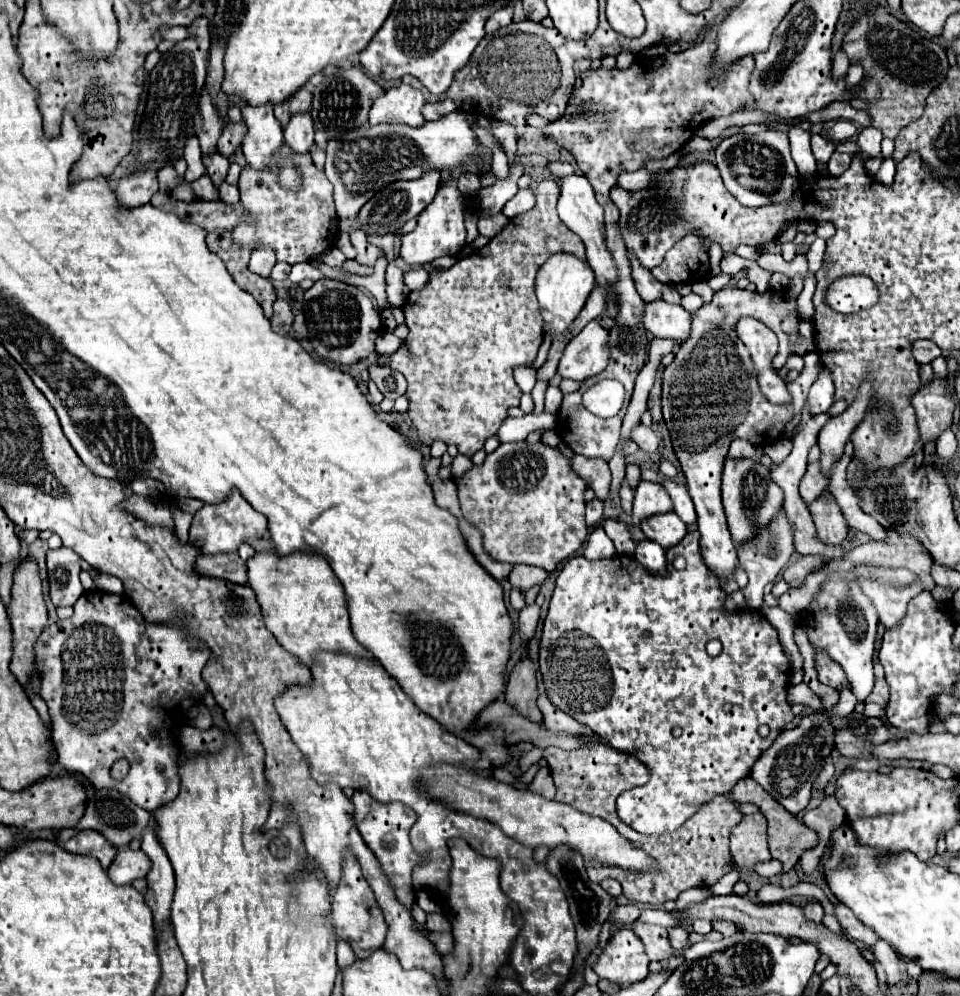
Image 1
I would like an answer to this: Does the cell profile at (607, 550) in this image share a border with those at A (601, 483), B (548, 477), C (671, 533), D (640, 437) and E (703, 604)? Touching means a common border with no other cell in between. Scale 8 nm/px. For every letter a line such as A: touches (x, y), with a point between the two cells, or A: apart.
A: apart
B: touches (583, 543)
C: apart
D: apart
E: touches (596, 560)

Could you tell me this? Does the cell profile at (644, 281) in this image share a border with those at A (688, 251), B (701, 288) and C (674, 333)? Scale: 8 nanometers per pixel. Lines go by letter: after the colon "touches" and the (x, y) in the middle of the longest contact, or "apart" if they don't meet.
A: touches (655, 277)
B: apart
C: touches (653, 301)

